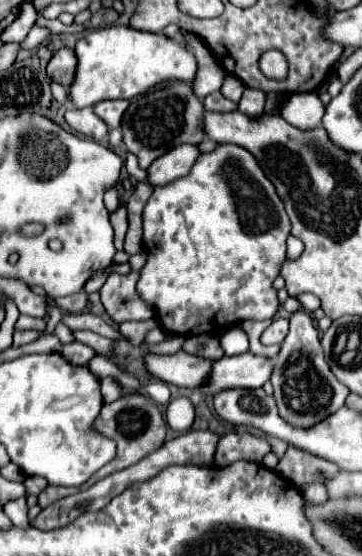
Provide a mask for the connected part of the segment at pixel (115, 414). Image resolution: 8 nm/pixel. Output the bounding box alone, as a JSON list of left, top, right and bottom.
[39,392,167,508]

